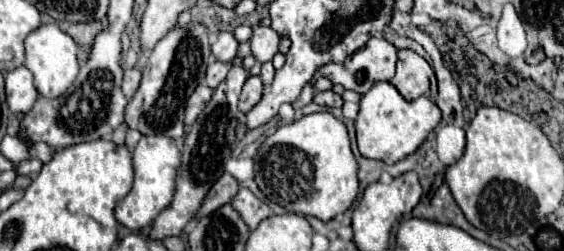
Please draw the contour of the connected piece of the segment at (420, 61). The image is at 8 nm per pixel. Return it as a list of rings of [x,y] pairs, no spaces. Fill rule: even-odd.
[[[399,50],[397,54],[397,74],[391,84],[399,90],[405,100],[415,100],[429,92],[431,66],[423,56],[413,50]]]

